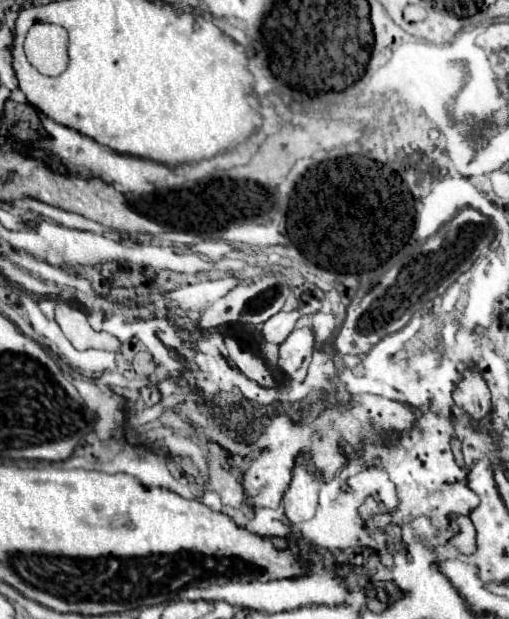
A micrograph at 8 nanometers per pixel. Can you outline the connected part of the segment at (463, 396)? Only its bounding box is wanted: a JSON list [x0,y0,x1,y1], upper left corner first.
[454,365,492,419]

